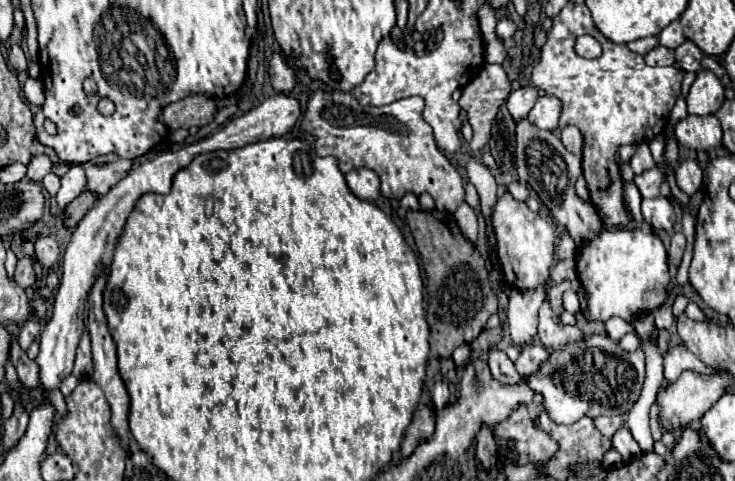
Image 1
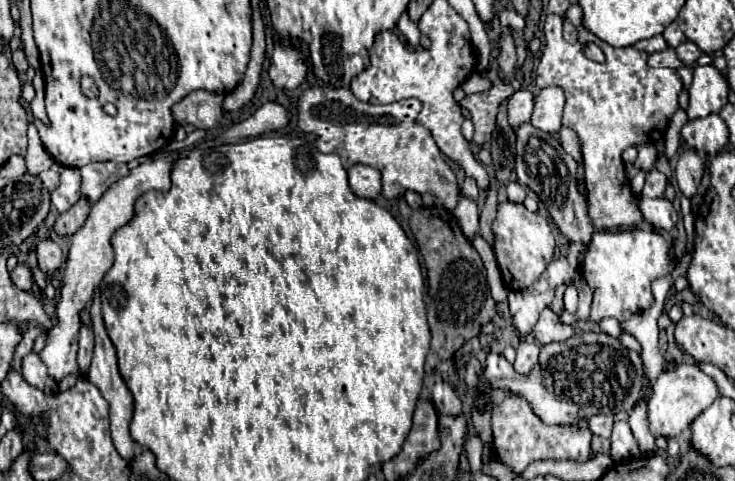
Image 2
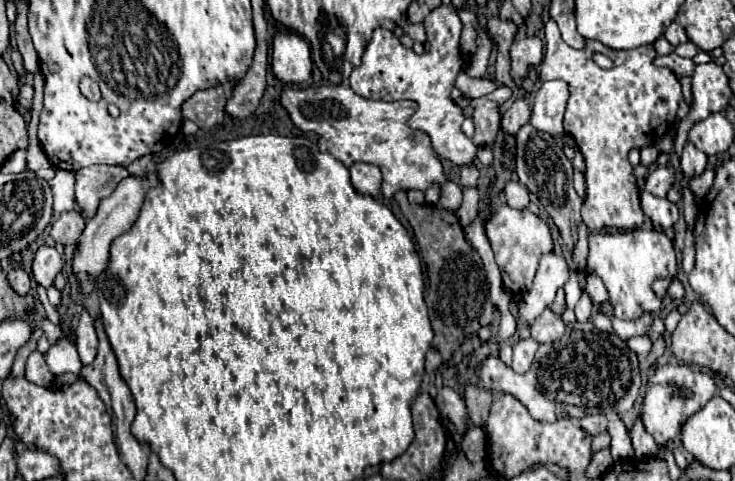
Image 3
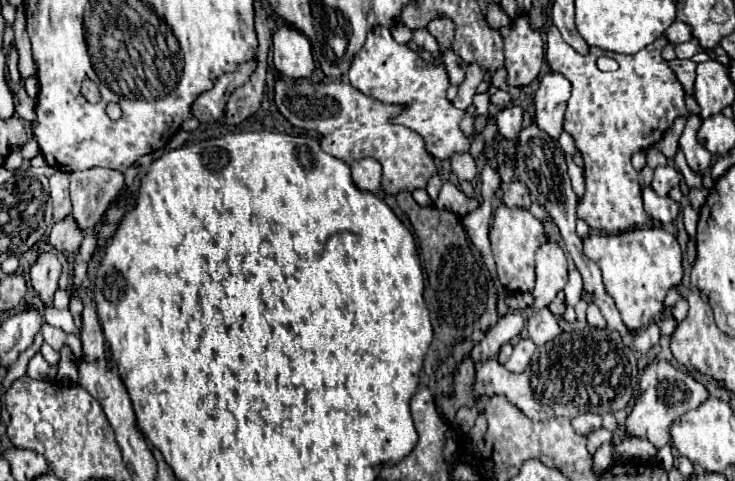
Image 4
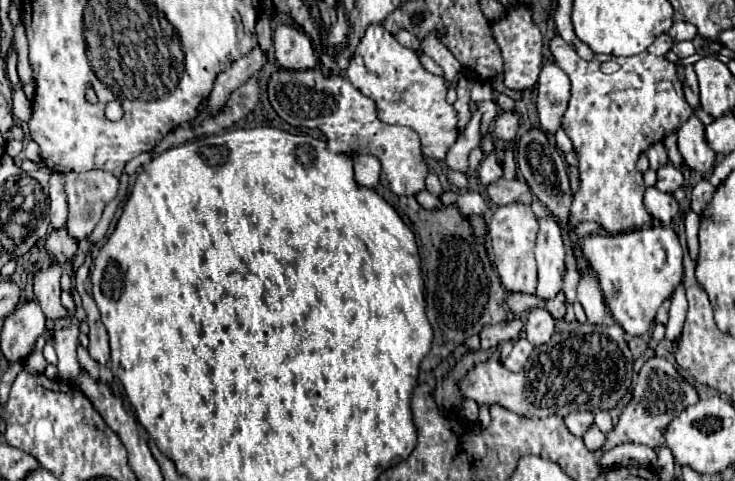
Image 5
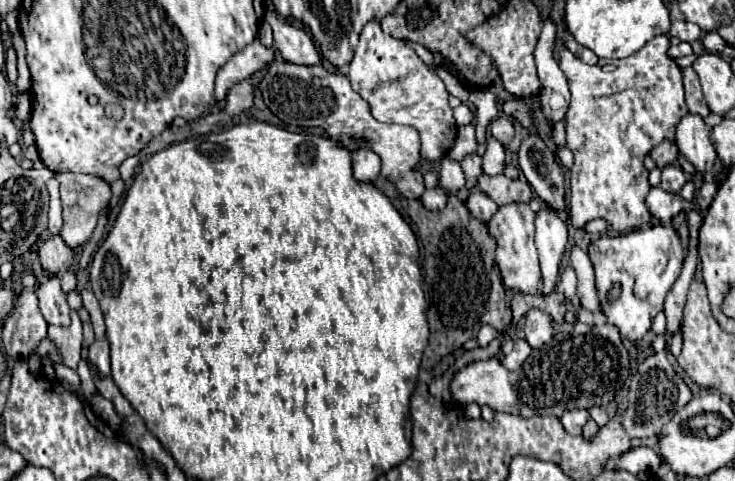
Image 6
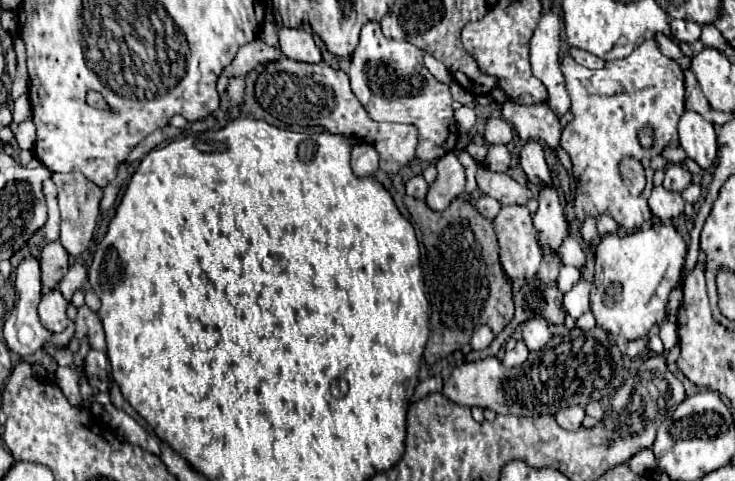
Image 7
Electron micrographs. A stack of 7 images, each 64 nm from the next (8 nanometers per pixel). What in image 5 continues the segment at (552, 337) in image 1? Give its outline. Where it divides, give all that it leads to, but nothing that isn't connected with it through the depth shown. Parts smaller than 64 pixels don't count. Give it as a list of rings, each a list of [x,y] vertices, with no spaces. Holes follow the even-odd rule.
[[[534,308],[528,312],[528,320],[524,326],[526,338],[534,346],[546,344],[554,334],[554,318],[544,308]]]

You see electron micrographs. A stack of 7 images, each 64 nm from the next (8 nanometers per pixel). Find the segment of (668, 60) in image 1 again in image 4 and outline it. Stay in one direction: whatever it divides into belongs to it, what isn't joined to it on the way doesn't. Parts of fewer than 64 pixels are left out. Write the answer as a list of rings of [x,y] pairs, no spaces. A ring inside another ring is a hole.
[[[672,60],[668,62],[672,64],[672,70],[676,72],[676,78],[680,80],[680,84],[684,86],[688,96],[694,96],[694,80],[696,80],[696,64],[692,60]]]

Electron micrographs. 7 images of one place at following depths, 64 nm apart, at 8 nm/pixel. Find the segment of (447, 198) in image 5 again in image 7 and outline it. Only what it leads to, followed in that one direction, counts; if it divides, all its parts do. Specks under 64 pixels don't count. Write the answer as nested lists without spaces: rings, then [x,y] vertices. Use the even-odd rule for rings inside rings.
[[[480,196],[480,198],[476,198],[476,208],[480,208],[480,212],[482,212],[482,216],[488,216],[488,218],[494,218],[496,214],[498,214],[498,210],[500,210],[500,202],[496,202],[494,198],[490,198],[490,196]]]

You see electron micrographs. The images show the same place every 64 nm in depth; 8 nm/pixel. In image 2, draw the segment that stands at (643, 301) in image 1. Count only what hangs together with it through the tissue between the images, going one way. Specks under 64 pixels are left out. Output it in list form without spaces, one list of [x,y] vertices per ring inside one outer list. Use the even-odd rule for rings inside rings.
[[[624,230],[624,232],[594,232],[582,266],[582,276],[594,290],[590,320],[602,318],[628,320],[632,314],[646,310],[654,304],[650,282],[674,270],[670,246],[654,230]]]

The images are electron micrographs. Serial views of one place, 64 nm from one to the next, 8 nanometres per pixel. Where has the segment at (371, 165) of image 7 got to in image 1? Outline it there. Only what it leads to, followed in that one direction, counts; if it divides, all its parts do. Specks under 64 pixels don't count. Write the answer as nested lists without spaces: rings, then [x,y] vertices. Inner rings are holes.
[[[354,168],[346,174],[346,182],[350,190],[368,202],[374,202],[380,196],[380,178],[370,168]]]

